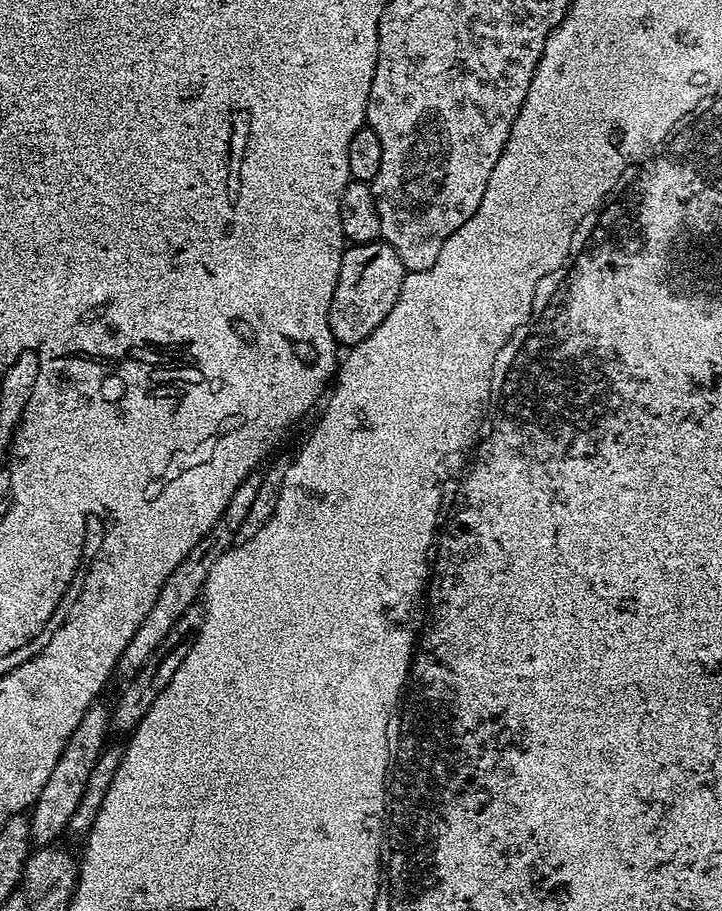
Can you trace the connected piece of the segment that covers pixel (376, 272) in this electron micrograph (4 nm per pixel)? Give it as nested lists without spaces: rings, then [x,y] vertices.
[[[381,239],[345,247],[328,311],[330,330],[337,345],[351,346],[371,334],[374,326],[394,310],[405,275],[402,258],[398,258],[398,254],[394,254],[394,250]]]

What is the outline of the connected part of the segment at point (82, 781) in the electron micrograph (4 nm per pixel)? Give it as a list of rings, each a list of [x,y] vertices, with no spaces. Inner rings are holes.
[[[100,702],[93,703],[92,707],[84,711],[82,722],[74,726],[74,734],[66,742],[58,762],[54,762],[54,770],[46,786],[42,786],[42,794],[33,802],[28,825],[30,826],[30,838],[36,848],[47,848],[55,845],[60,835],[68,832],[70,814],[78,806],[82,793],[86,791],[86,782],[90,778],[90,770],[94,770],[94,762],[98,762],[101,752],[106,747],[108,732],[110,733],[110,712],[103,708]]]

